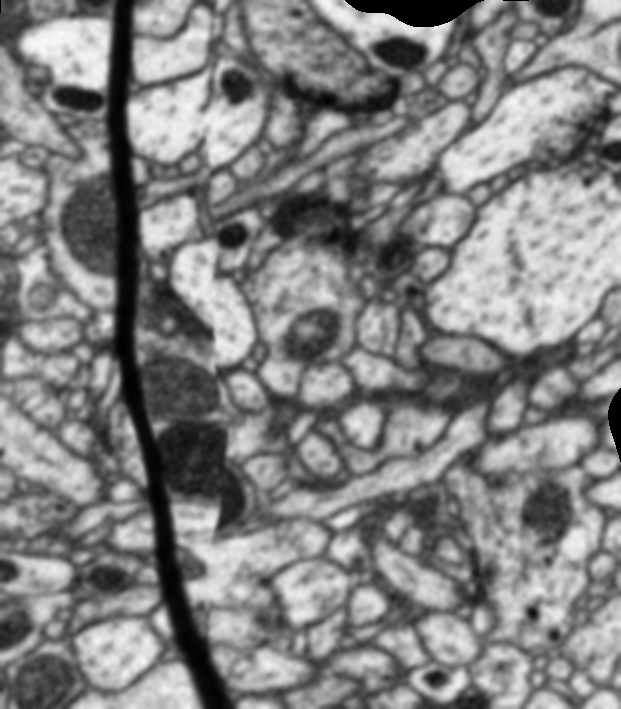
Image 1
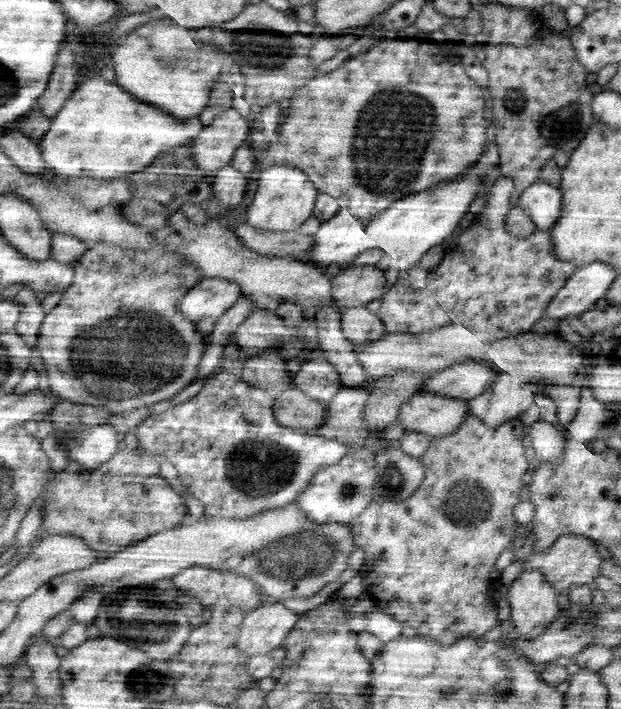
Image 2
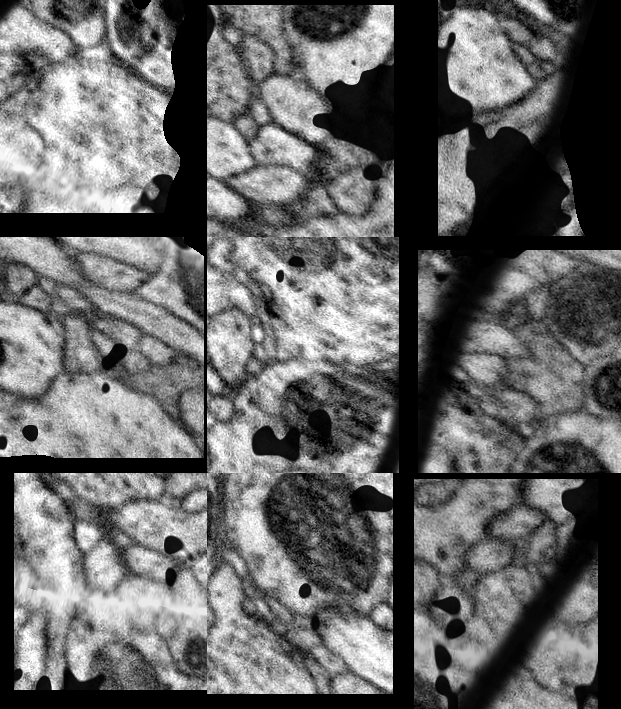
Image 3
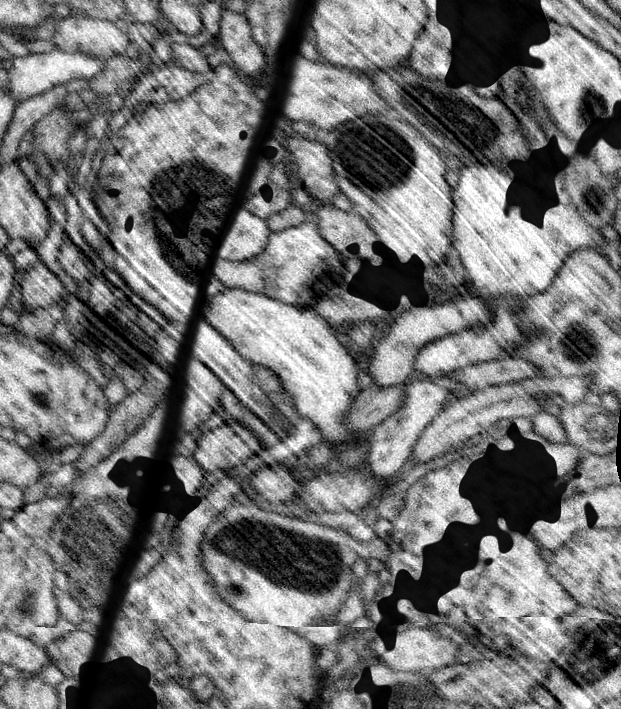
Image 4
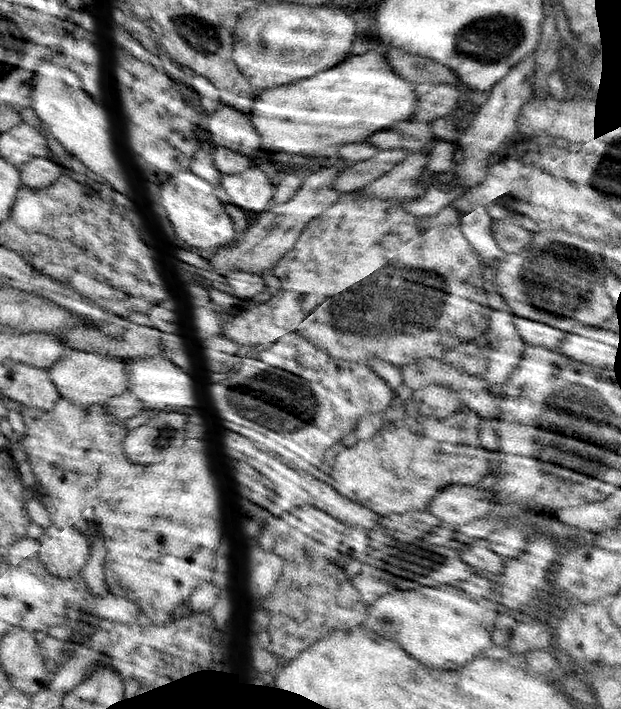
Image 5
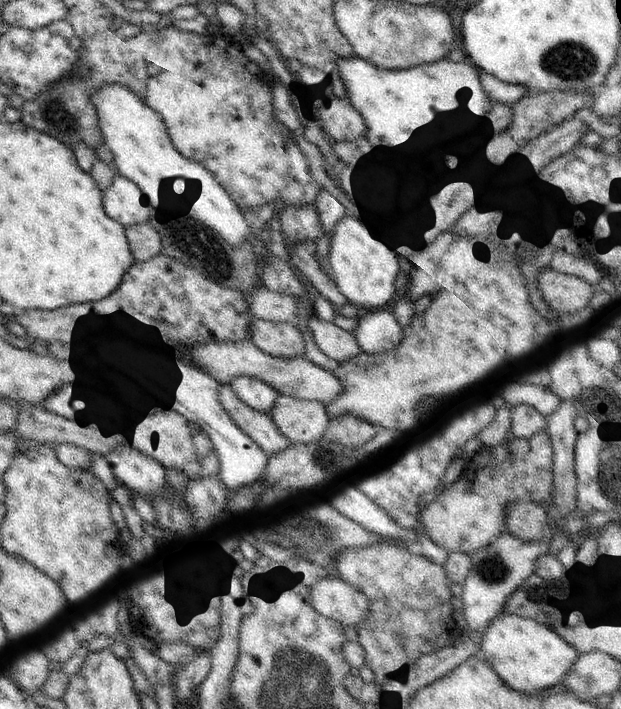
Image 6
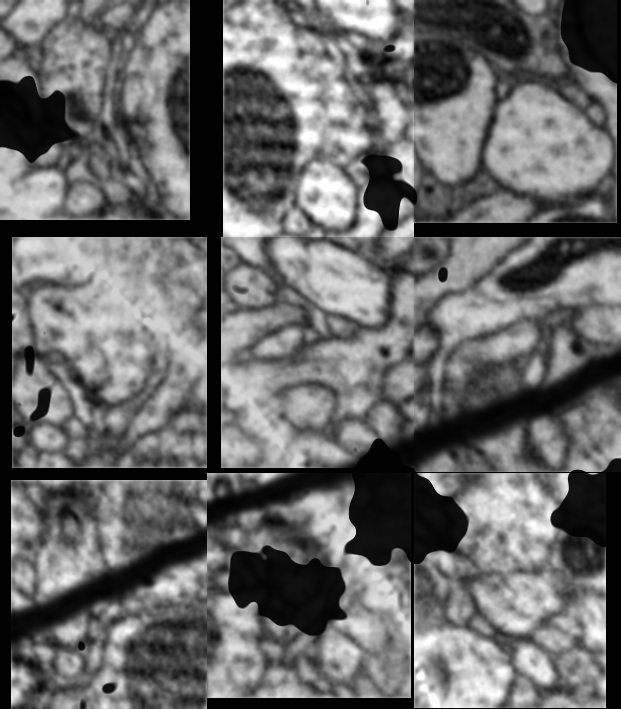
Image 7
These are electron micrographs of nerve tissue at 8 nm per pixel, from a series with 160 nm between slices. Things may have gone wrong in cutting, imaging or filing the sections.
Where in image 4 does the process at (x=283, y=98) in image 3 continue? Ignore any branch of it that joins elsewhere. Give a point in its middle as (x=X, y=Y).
(x=349, y=233)

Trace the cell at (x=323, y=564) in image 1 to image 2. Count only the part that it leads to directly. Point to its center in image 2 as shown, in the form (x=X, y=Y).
(x=285, y=556)

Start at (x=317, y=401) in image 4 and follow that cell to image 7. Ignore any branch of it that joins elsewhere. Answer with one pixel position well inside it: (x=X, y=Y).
(x=336, y=281)

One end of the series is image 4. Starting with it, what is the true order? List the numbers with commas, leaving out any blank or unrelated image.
4, 7, 3, 2, 5, 6, 1

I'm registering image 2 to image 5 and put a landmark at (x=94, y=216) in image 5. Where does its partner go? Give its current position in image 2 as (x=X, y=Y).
(x=463, y=268)

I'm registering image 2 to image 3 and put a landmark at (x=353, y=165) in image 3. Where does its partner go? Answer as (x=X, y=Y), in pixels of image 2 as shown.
(x=170, y=199)

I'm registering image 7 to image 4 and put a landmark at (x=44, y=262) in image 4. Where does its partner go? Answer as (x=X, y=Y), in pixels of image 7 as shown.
(x=85, y=182)

